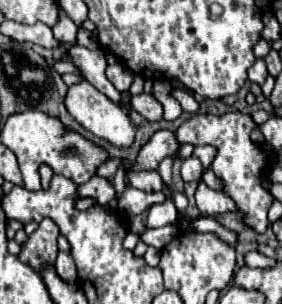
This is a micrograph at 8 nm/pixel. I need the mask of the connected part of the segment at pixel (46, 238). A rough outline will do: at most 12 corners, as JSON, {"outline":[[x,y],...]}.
{"outline":[[42,219],[22,245],[20,261],[40,271],[58,255],[60,229]]}

